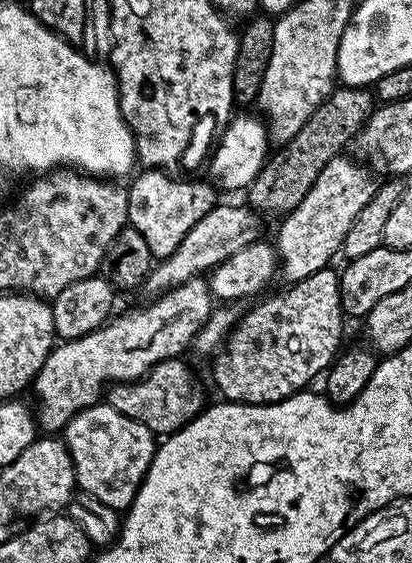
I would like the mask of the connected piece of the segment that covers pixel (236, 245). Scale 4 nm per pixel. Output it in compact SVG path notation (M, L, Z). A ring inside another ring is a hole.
M216 204L208 216L203 216L201 220L193 226L180 240L180 248L172 252L167 258L161 259L150 271L149 276L144 283L144 290L150 293L150 296L165 294L168 290L174 290L180 284L184 284L192 278L205 275L207 272L219 266L228 256L240 252L248 244L259 241L262 230L259 215L255 213L249 205L243 206L222 206Z

